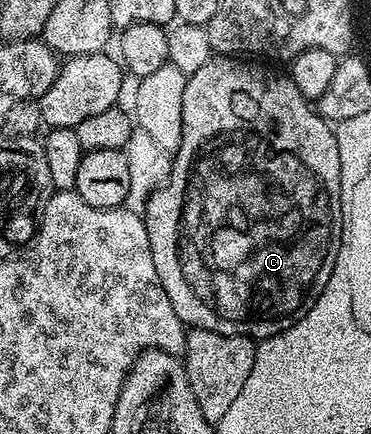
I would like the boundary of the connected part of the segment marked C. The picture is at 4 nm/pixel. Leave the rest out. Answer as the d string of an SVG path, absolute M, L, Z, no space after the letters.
M217 54L207 62L207 66L199 66L199 70L188 73L183 90L181 144L177 151L172 153L169 176L154 192L152 200L146 204L143 219L147 226L159 282L182 324L189 328L202 328L228 336L268 338L278 332L284 332L293 325L294 320L305 316L307 310L311 310L323 286L327 286L331 270L335 270L335 262L343 243L341 175L336 131L315 110L314 105L306 100L292 78L288 75L276 76L257 64L260 63Z

